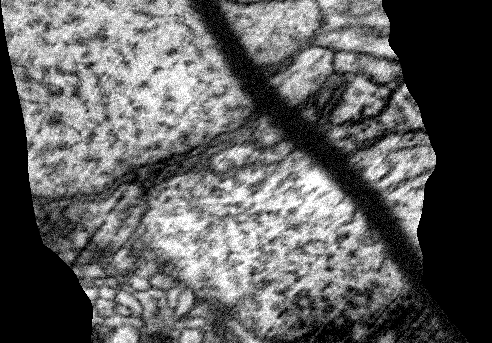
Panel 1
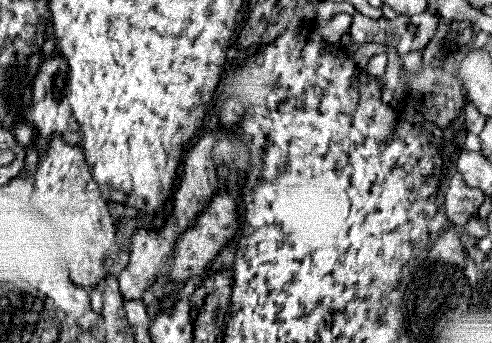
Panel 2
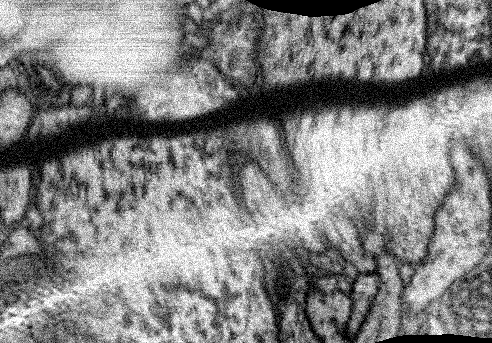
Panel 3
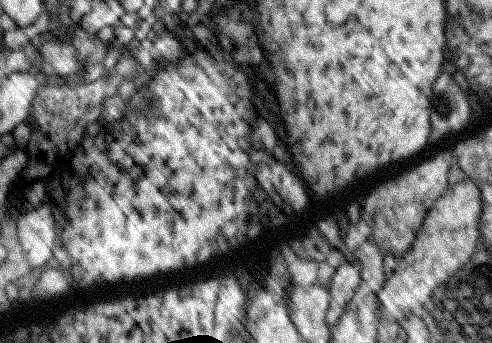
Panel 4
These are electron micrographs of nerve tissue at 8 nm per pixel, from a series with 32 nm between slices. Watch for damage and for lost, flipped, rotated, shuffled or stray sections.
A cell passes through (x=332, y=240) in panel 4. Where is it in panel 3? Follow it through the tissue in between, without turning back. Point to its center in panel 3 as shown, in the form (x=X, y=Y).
(x=342, y=233)

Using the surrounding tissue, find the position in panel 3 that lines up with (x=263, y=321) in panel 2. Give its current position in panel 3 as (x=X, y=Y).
(x=238, y=296)

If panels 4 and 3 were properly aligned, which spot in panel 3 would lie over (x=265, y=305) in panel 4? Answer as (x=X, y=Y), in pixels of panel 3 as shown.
(x=291, y=321)

